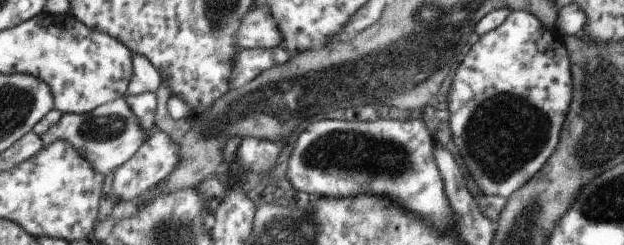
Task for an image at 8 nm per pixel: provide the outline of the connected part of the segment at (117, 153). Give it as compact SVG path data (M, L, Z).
M121 97L116 101L101 105L89 114L64 113L63 117L50 130L46 130L40 138L43 148L56 140L70 142L84 158L88 158L92 162L92 166L98 170L98 174L108 176L110 172L136 154L138 148L151 137L138 124L136 118L138 116L132 114L132 108L128 106L124 97Z

